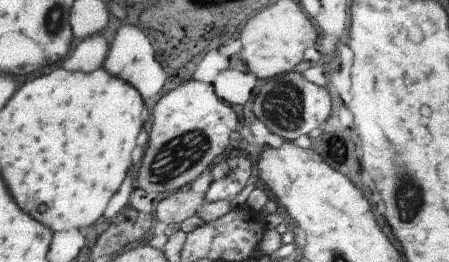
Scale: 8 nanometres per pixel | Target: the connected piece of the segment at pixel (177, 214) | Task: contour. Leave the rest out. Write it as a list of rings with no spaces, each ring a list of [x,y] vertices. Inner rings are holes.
[[[192,188],[178,190],[158,203],[155,218],[165,225],[184,223],[198,213],[206,202],[206,196],[206,193],[194,191]]]

